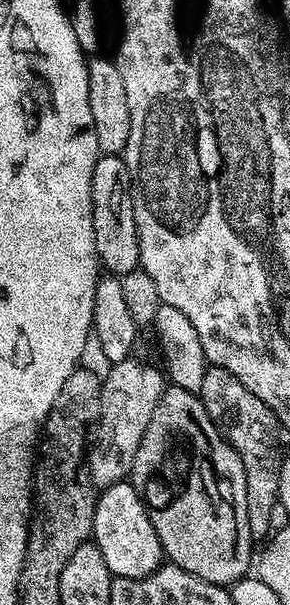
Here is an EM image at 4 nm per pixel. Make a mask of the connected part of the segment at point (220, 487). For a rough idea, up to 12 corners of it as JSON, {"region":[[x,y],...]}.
{"region":[[166,387],[131,483],[168,563],[250,575],[247,474],[198,393]]}

